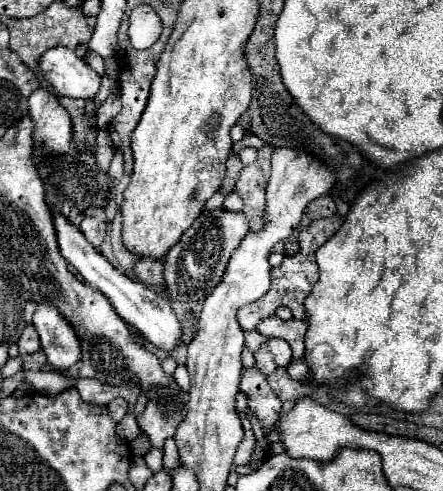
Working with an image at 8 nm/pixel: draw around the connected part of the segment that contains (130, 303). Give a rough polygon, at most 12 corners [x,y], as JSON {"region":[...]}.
{"region":[[63,214],[63,258],[157,348],[181,340],[167,298],[121,274]]}

